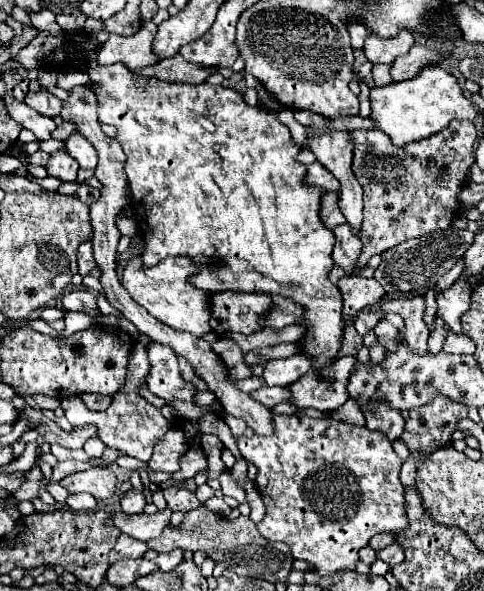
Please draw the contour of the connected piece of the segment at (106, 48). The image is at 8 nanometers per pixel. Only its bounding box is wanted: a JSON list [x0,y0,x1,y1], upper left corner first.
[97,23,157,69]

